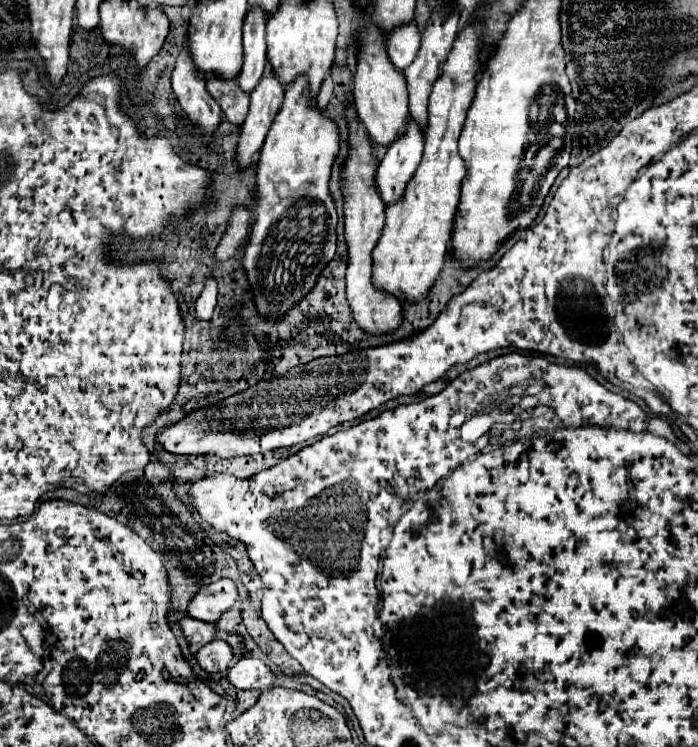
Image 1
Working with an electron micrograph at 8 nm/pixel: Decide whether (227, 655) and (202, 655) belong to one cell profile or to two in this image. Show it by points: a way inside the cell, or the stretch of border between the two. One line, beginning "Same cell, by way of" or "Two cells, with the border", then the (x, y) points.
Same cell, by way of (207, 649)

